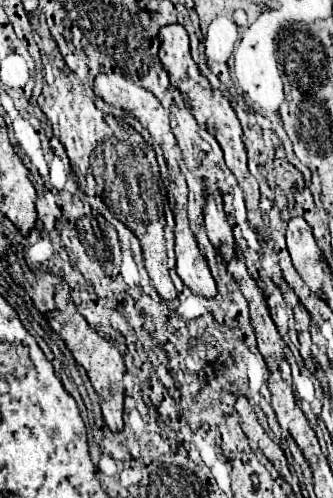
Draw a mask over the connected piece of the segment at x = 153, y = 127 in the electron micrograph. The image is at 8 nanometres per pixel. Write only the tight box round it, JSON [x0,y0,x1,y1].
[94,72,182,170]

